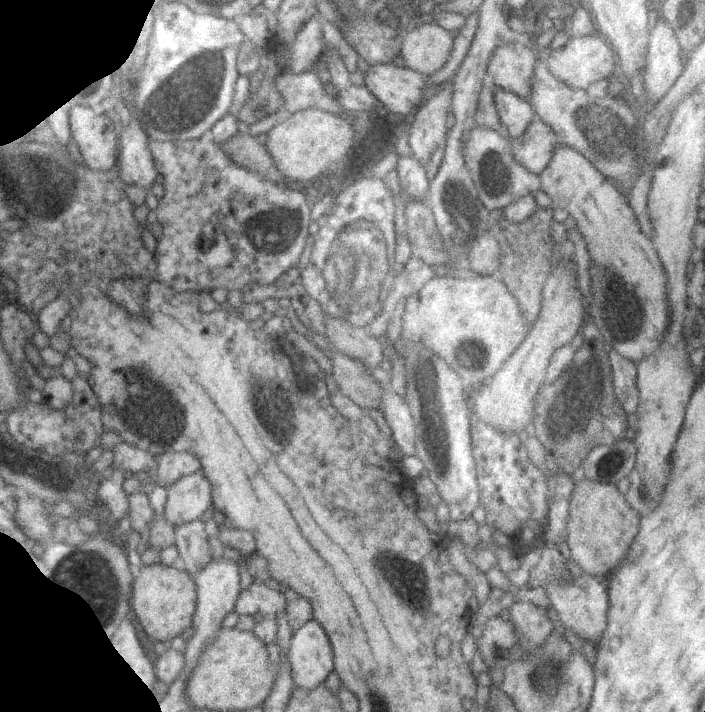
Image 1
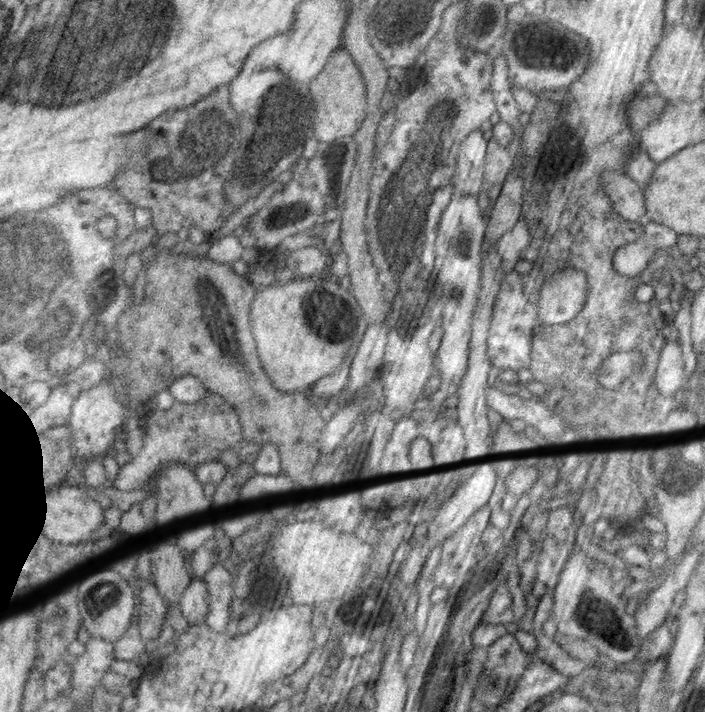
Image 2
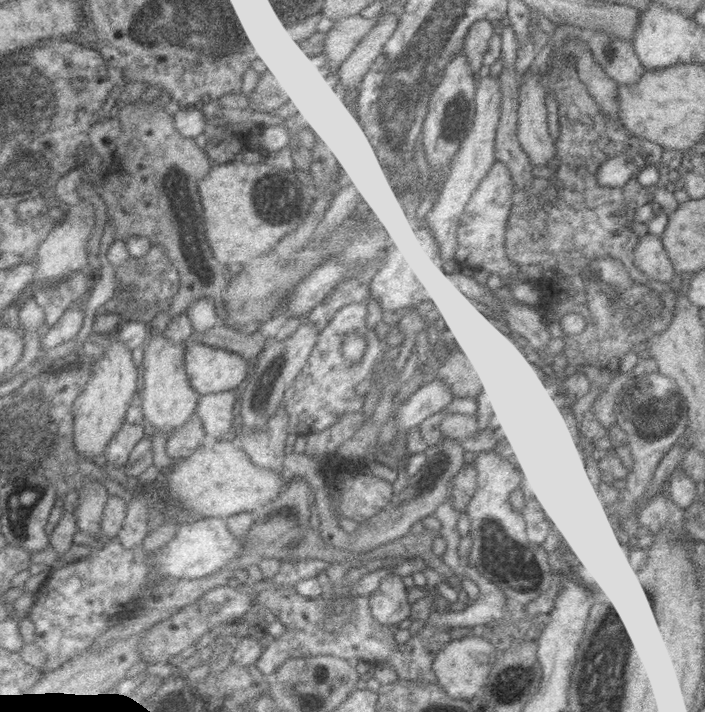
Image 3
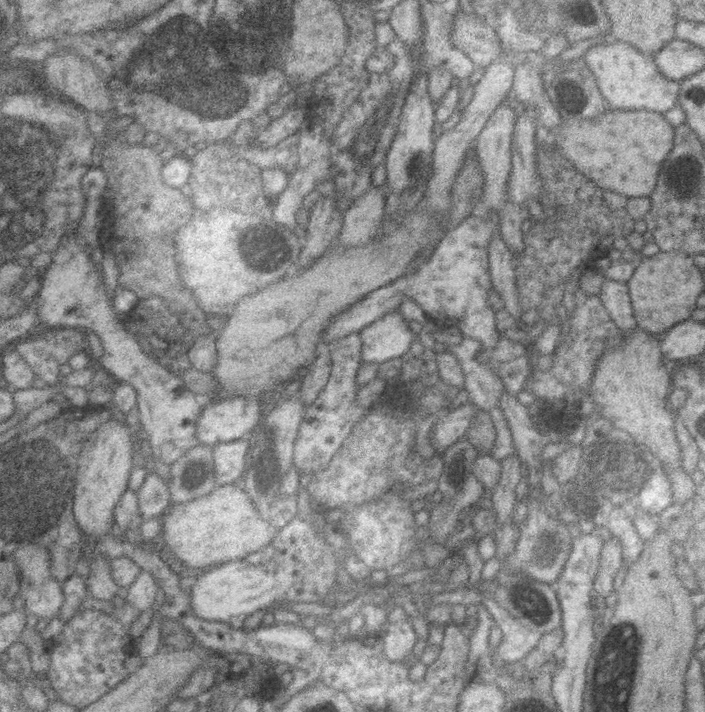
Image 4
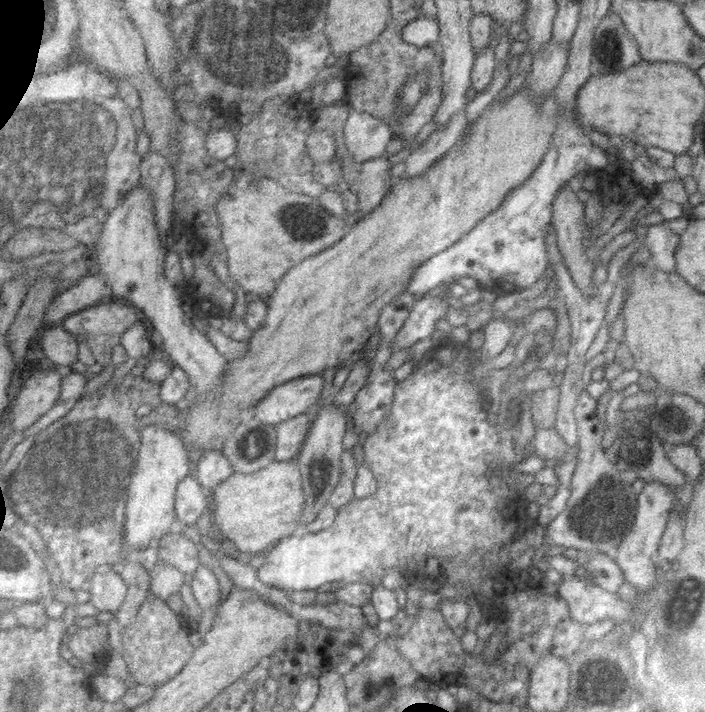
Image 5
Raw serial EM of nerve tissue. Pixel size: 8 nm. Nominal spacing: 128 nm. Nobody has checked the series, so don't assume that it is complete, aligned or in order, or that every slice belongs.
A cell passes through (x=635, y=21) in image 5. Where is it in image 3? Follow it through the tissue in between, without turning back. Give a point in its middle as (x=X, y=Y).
(x=663, y=37)

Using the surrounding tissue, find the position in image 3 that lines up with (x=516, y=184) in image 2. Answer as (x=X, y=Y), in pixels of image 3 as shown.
(x=512, y=81)

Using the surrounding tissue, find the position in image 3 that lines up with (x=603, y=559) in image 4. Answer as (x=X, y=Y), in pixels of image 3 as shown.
(x=633, y=503)

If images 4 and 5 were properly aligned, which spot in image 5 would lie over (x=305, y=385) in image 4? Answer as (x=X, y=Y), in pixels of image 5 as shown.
(x=357, y=356)

